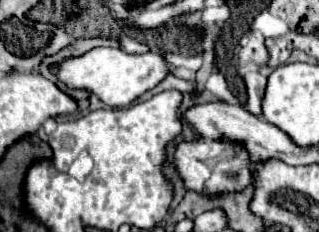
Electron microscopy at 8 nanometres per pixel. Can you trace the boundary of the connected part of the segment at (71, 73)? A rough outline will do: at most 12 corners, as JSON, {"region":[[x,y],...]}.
{"region":[[95,47],[49,69],[69,89],[127,107],[163,81],[161,53]]}

